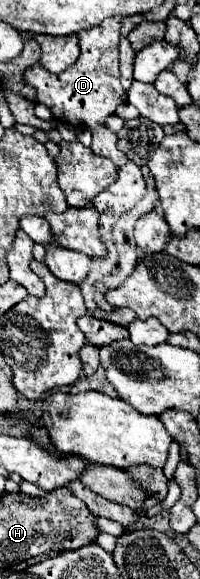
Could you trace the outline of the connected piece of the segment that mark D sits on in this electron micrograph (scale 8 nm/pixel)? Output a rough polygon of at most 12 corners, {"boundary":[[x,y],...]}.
{"boundary":[[123,17],[79,33],[63,73],[27,67],[35,103],[89,127],[109,151],[103,121],[127,101],[119,83]]}

